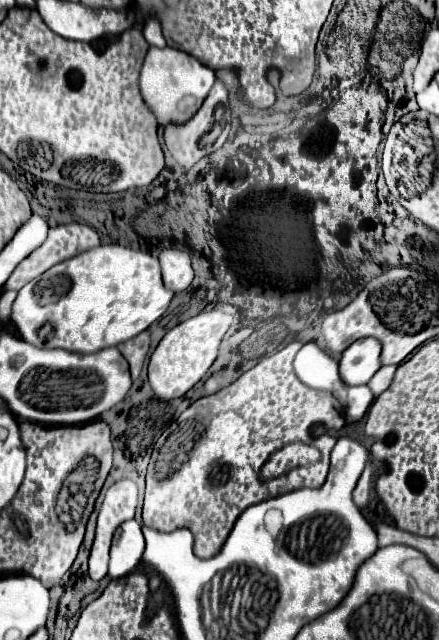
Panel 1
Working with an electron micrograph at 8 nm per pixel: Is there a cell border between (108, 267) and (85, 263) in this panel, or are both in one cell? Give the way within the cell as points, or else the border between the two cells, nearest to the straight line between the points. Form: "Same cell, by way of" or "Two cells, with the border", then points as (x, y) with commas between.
Same cell, by way of (97, 271)

